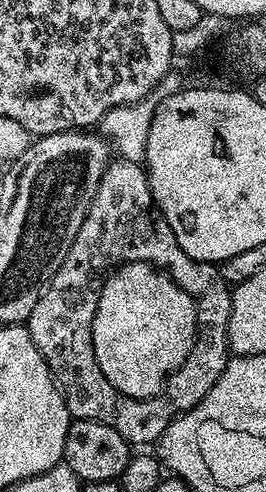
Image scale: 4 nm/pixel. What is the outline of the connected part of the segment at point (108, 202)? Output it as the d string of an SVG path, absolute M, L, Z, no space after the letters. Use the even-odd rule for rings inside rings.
M114 160L100 180L96 196L84 216L84 224L80 224L80 232L76 232L76 240L72 240L72 248L68 248L68 256L64 256L64 264L60 264L60 268L46 285L46 291L40 296L40 300L36 300L36 308L32 308L28 319L28 329L36 348L40 348L40 356L44 356L48 364L54 383L62 389L71 419L87 418L93 422L108 424L108 428L116 428L116 432L120 432L120 436L124 436L131 444L137 442L154 444L162 437L174 417L190 410L200 400L204 400L212 384L216 384L216 380L224 372L228 361L228 316L231 293L231 287L222 278L219 267L215 263L193 262L191 257L180 248L172 228L168 228L168 220L164 220L164 216L154 202L145 169L136 162ZM128 262L147 262L166 271L173 282L180 284L180 288L184 288L184 292L188 292L188 296L194 298L194 302L198 305L198 315L201 317L202 338L199 338L197 350L194 350L194 358L190 358L186 363L186 370L183 370L178 378L170 381L165 390L155 396L152 402L136 400L131 403L127 399L119 398L119 390L112 388L112 384L104 380L104 372L100 372L92 360L94 345L90 339L90 329L96 316L98 294L111 268Z

